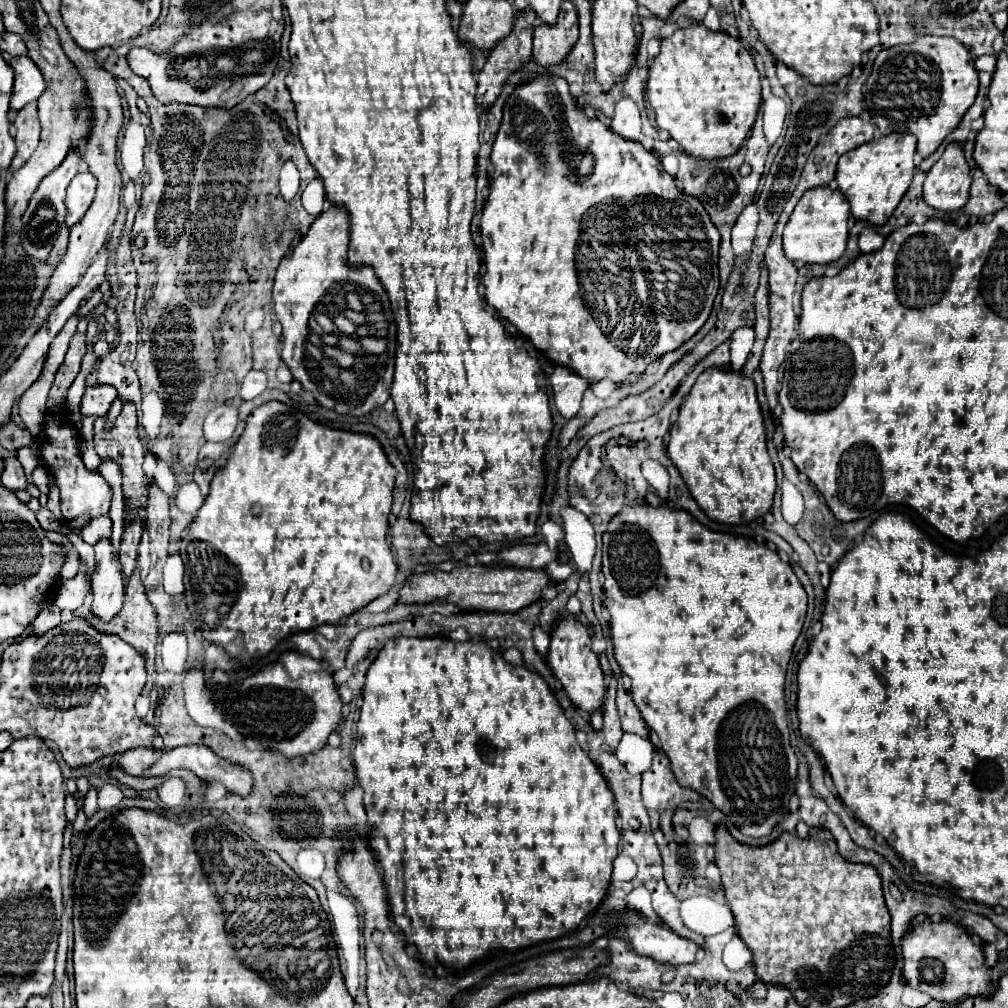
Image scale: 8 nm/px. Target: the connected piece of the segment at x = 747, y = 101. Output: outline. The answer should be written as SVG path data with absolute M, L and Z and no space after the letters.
M692 22L688 28L678 28L672 38L660 40L660 54L654 56L648 68L646 98L654 110L654 120L660 130L666 130L678 144L696 158L724 158L734 154L748 130L752 128L762 96L760 74L752 56L752 50L726 32L714 32L702 22Z

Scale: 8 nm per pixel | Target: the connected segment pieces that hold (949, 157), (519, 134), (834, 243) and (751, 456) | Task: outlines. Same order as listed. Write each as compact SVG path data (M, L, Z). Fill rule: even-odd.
M950 142L938 162L926 172L924 200L928 206L954 212L968 202L972 176L958 142Z
M542 72L542 74L534 74L524 84L518 84L516 92L504 104L502 126L496 134L490 158L492 158L494 174L490 180L490 196L486 200L486 206L482 212L482 224L480 224L484 264L486 264L486 274L484 274L486 302L492 304L496 312L502 314L510 324L514 324L520 334L530 338L530 342L538 350L542 350L552 362L566 366L570 370L576 370L576 374L580 374L588 382L610 378L618 384L624 384L628 374L644 372L644 368L650 362L658 360L662 354L670 350L676 350L702 328L702 324L710 316L712 302L720 286L718 282L720 232L712 224L708 212L704 210L698 198L676 190L674 178L662 168L658 156L646 150L640 142L626 140L620 134L612 132L600 118L596 116L588 118L586 112L578 108L576 100L568 90L568 82L562 76ZM540 124L544 124L544 132L538 132L538 140L534 142L534 134L540 128ZM588 162L594 162L594 168L590 174L588 174ZM606 288L612 288L616 292L614 300L608 300L606 294L600 294L600 292L606 292Z
M818 186L804 192L784 228L786 256L792 262L806 262L806 264L830 264L838 260L848 244L848 220L850 220L850 204L840 190L830 186Z
M714 366L698 376L670 430L668 456L680 470L694 500L712 520L748 524L772 508L776 472L766 450L766 430L756 400L756 384L742 372Z

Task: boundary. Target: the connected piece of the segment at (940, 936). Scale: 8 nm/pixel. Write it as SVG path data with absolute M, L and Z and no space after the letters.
M950 920L940 922L924 922L914 928L910 928L902 936L902 976L908 982L908 986L926 992L930 998L940 1002L956 1002L966 996L988 996L992 990L990 984L990 968L984 964L984 952L980 946L976 946L970 938L970 934Z

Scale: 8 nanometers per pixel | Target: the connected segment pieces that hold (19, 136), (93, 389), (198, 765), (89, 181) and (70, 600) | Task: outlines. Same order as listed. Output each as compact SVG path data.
M28 104L16 114L12 122L12 134L16 140L16 156L10 164L10 172L16 172L28 162L40 140L40 122L38 122L36 104Z
M108 384L86 386L84 396L82 396L82 404L80 404L80 412L82 412L82 416L84 414L102 416L110 410L110 404L114 398L116 398L116 388L112 388Z
M178 746L168 752L142 776L162 776L174 768L188 768L202 780L222 782L232 794L248 798L252 792L252 772L236 762L216 756L208 746Z
M78 172L74 176L66 194L66 208L68 208L66 226L74 226L76 222L82 220L82 216L92 204L94 190L96 190L96 178L92 172Z
M80 560L80 568L78 568L78 574L70 580L63 580L59 586L59 596L55 596L55 604L61 610L74 611L82 604L86 604L88 596L90 596L90 578L86 574L86 564Z

